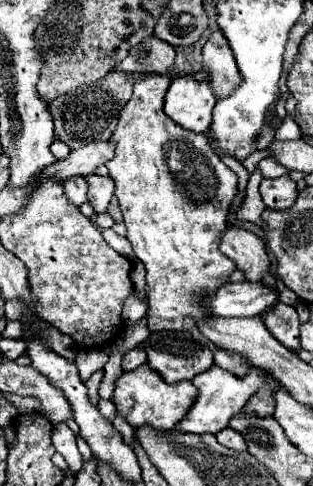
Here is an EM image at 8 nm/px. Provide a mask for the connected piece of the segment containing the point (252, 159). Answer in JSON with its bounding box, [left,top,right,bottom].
[241,150,267,174]

